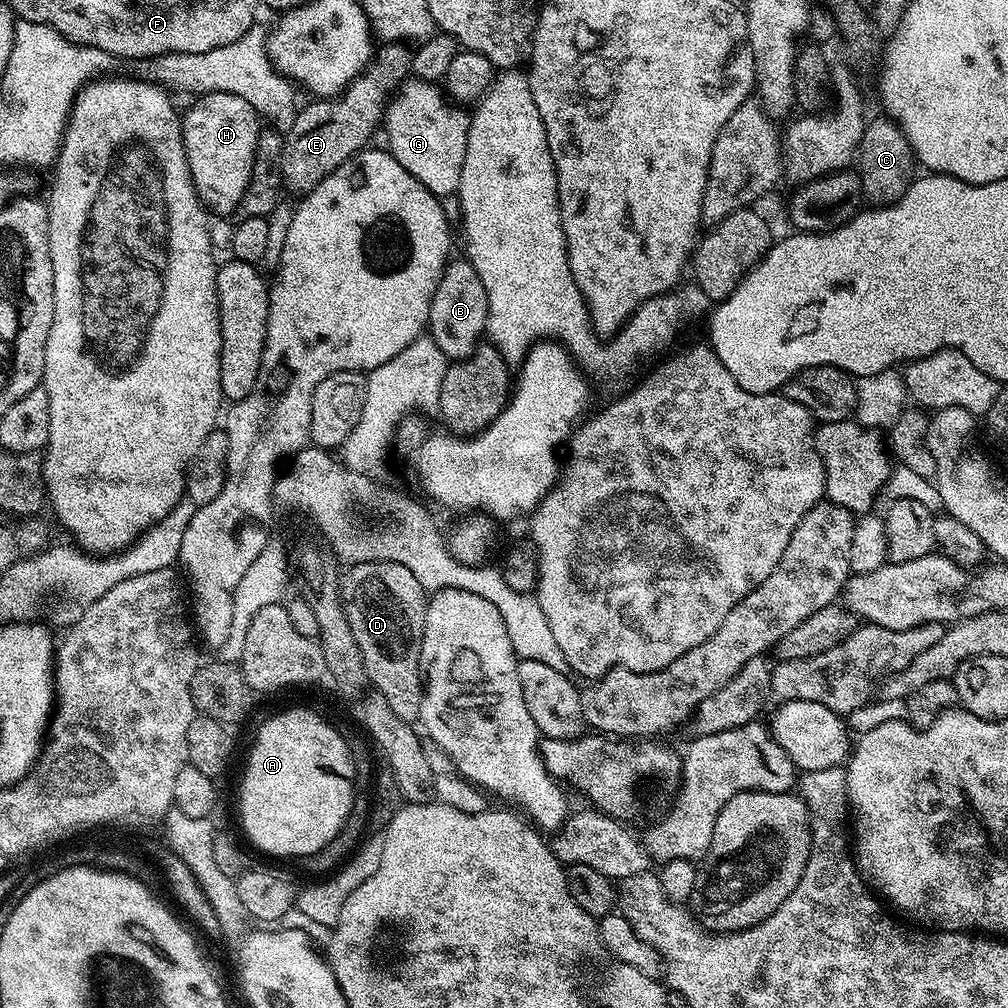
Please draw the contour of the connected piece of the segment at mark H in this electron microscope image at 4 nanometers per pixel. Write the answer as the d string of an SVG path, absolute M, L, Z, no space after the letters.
M206 92L197 100L200 101L182 116L184 149L192 185L200 195L200 203L209 213L231 217L242 202L242 194L250 182L262 121L254 106L238 98L238 94Z

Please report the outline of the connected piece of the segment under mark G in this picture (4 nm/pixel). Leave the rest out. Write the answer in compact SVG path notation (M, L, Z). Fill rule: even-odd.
M419 78L405 79L397 87L384 109L382 132L388 135L386 151L396 159L398 166L402 166L402 170L414 174L414 178L418 178L418 182L422 182L426 190L430 190L435 196L447 198L451 192L453 195L460 191L462 162L466 162L469 119L469 113L463 107L454 106L453 101L449 99L439 83Z

